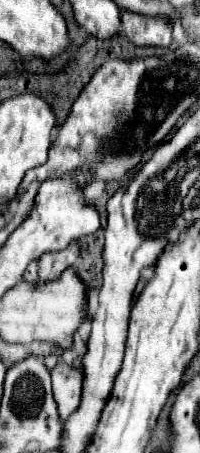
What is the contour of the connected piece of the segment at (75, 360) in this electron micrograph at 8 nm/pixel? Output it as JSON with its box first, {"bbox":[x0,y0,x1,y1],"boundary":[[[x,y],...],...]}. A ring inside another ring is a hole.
{"bbox":[63,335,87,367],"boundary":[[[75,335],[75,345],[71,349],[67,349],[67,353],[63,355],[63,359],[67,363],[71,363],[73,367],[81,367],[81,359],[83,359],[85,351],[87,351],[87,345],[81,341],[79,335]]]}

